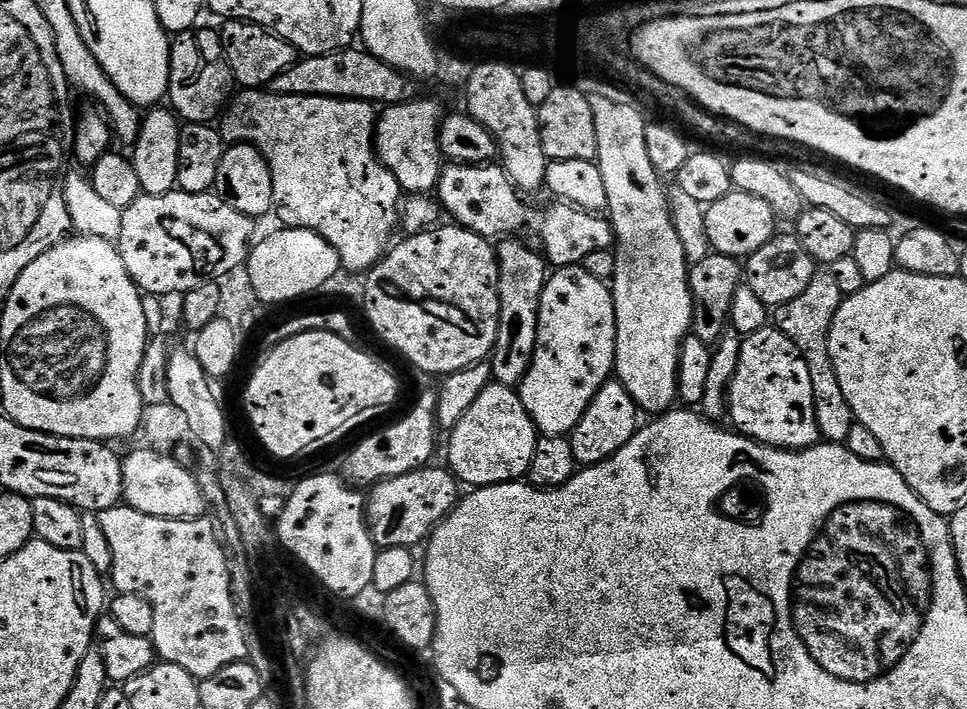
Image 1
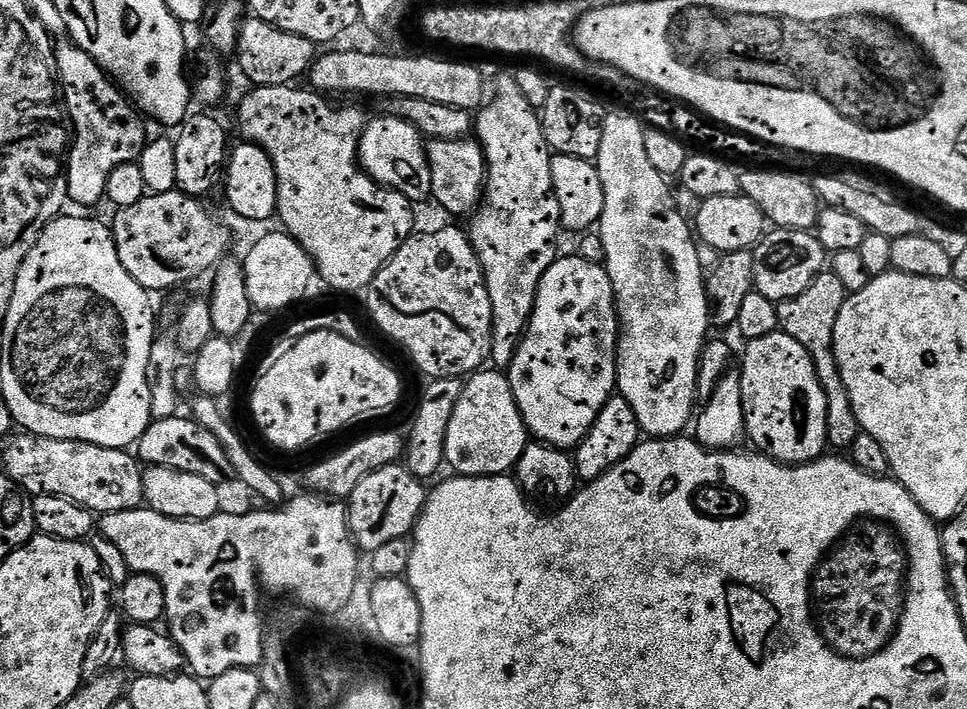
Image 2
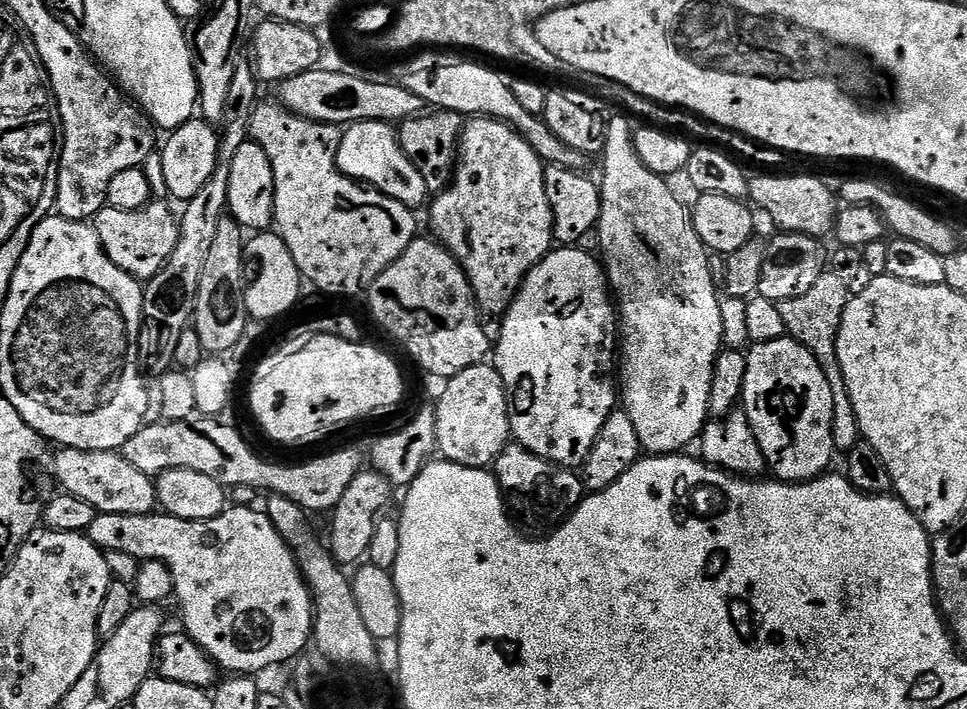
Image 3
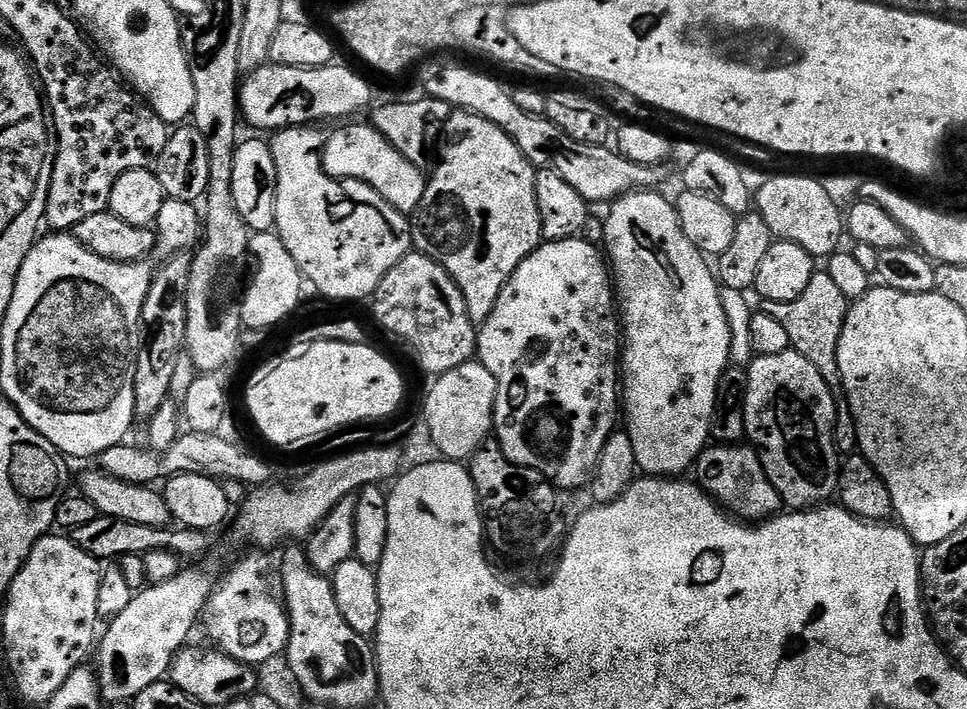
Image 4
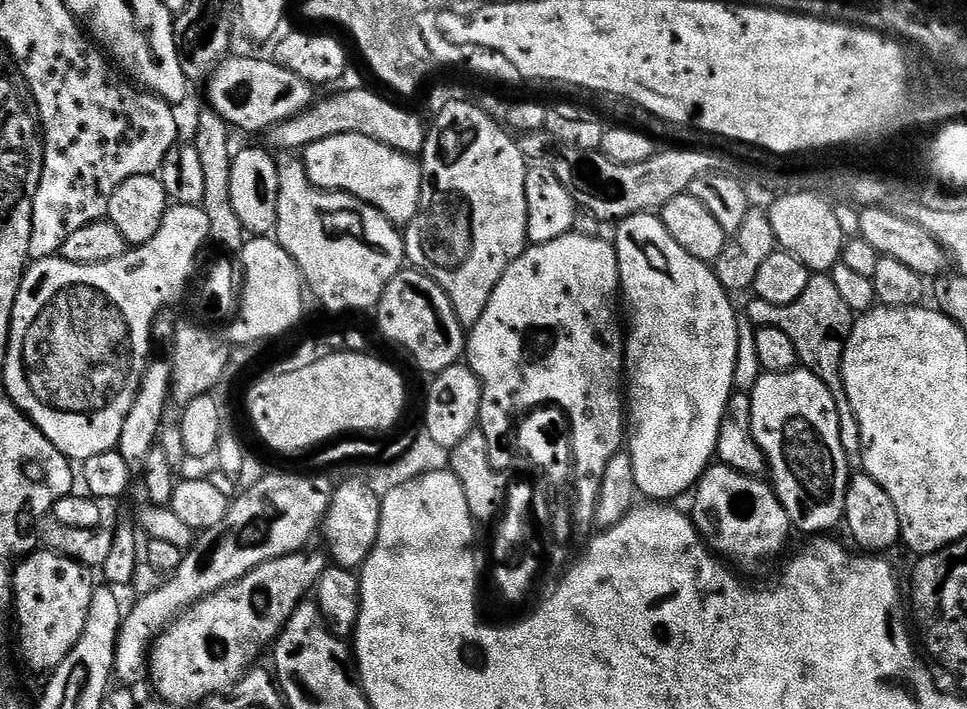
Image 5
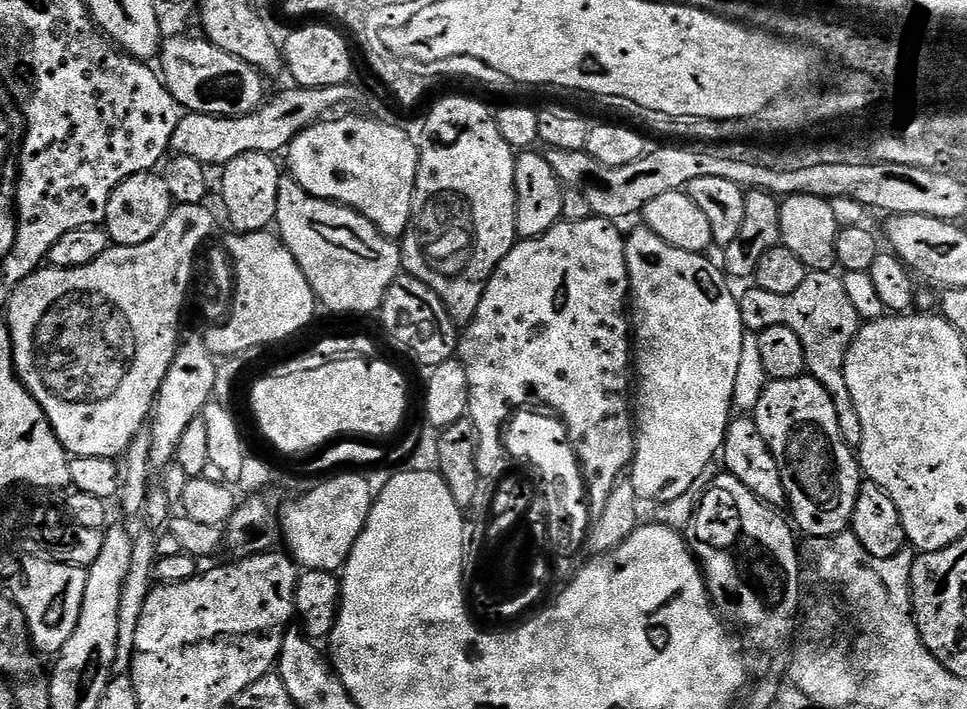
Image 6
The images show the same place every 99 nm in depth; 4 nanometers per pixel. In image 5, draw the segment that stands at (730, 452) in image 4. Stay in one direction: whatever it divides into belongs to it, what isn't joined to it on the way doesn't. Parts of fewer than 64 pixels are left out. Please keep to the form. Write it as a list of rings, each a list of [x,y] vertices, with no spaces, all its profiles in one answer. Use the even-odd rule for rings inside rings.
[[[719,462],[713,463],[701,474],[694,485],[696,505],[690,508],[690,515],[700,531],[700,535],[710,545],[713,553],[721,557],[733,556],[744,564],[756,564],[767,556],[776,556],[788,544],[788,535],[793,535],[794,529],[782,502],[776,497],[776,490],[767,479],[748,476],[745,472],[731,468]]]

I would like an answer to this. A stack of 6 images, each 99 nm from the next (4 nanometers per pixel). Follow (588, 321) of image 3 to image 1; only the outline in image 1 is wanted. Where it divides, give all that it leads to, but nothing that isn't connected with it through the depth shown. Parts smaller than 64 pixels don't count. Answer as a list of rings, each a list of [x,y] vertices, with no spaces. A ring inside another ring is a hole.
[[[582,266],[556,268],[542,290],[538,342],[530,370],[518,389],[537,429],[545,436],[572,433],[615,367],[616,311],[611,287]]]

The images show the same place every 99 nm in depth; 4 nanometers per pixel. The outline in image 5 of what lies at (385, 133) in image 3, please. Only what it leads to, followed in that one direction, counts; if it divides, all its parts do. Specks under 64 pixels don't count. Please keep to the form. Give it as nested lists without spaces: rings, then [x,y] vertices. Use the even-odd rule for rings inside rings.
[[[338,134],[334,138],[322,138],[322,142],[314,142],[310,147],[303,149],[302,159],[308,180],[317,188],[348,192],[359,200],[374,205],[397,226],[407,226],[414,218],[414,214],[418,214],[424,169],[419,159],[407,156],[405,152],[394,150],[362,134]]]

